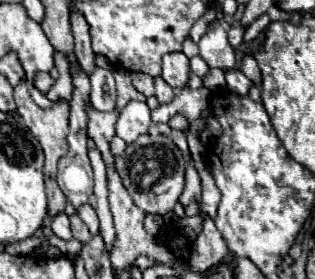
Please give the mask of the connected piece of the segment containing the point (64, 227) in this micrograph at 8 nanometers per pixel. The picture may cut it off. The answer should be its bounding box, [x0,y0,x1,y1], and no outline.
[50,212,72,240]

